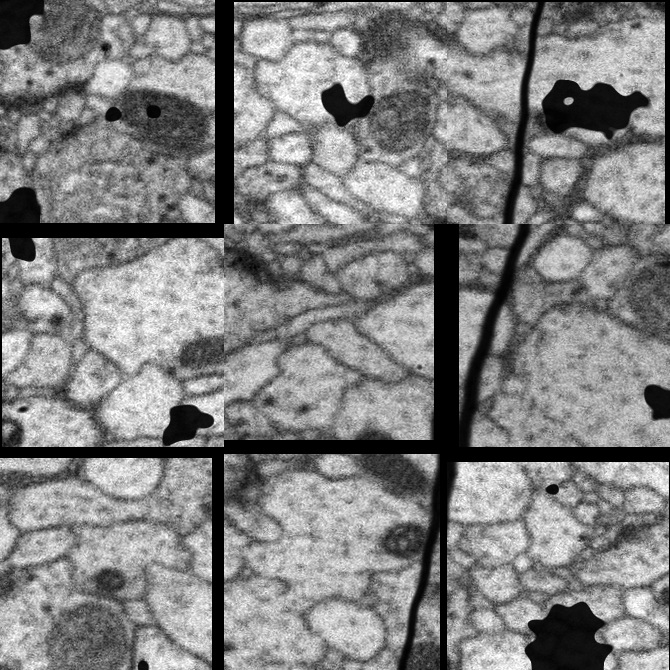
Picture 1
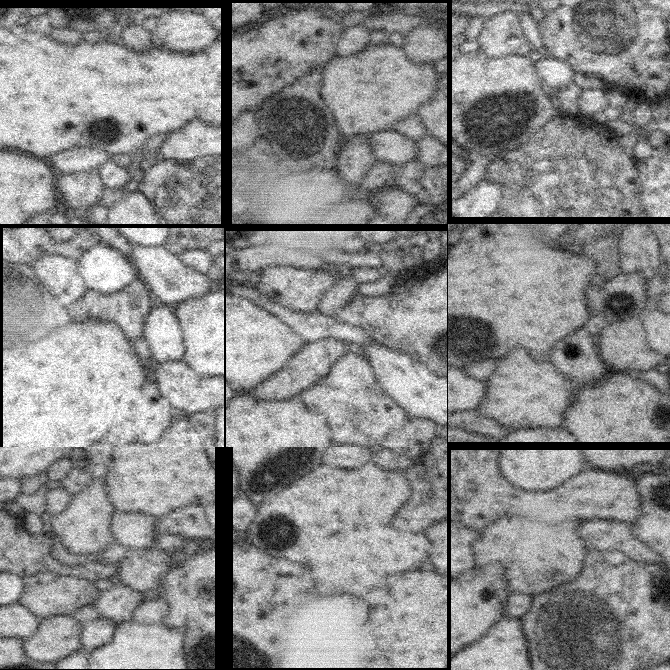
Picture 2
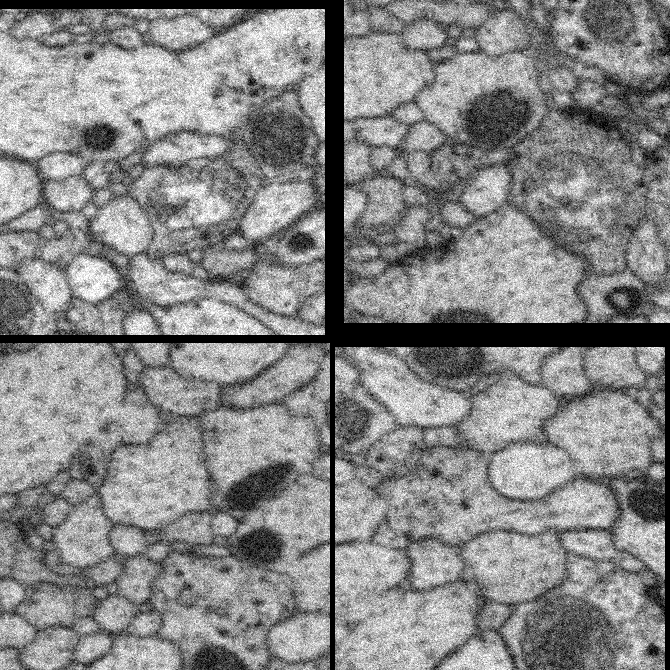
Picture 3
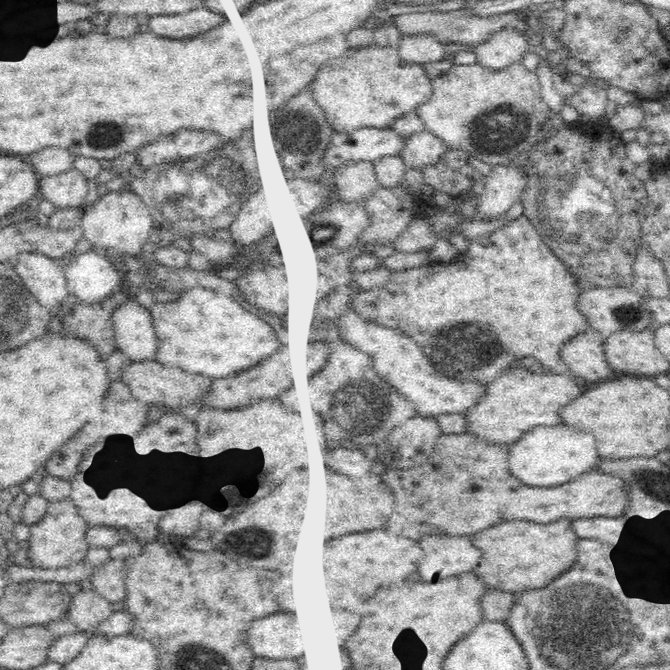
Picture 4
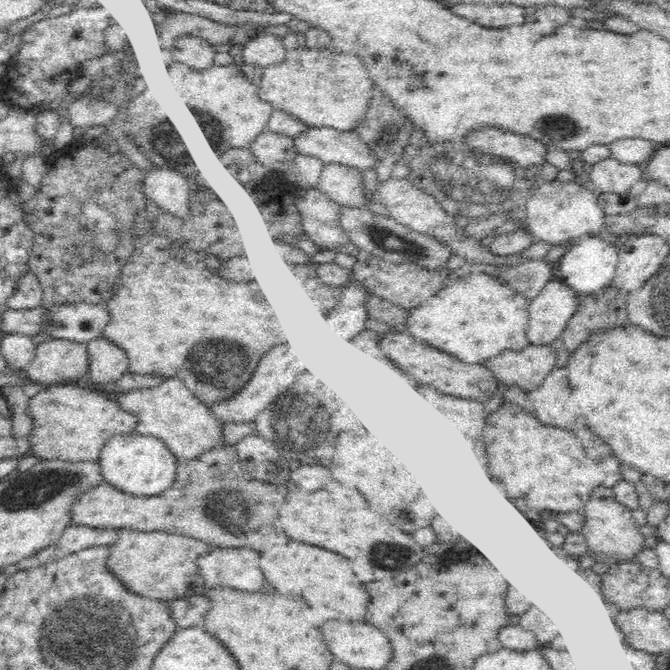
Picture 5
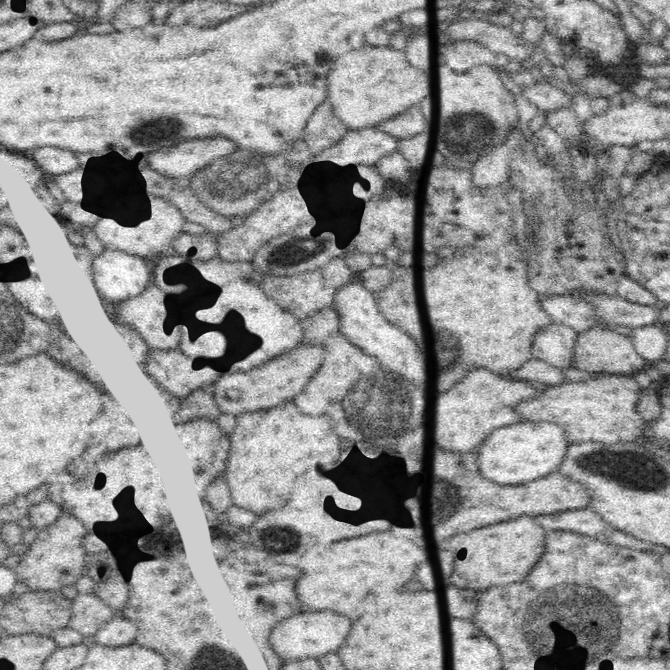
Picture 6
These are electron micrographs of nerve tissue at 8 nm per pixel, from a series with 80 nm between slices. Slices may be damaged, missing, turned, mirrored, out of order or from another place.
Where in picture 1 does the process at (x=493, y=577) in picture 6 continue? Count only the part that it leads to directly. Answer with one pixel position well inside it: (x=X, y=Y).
(x=106, y=560)

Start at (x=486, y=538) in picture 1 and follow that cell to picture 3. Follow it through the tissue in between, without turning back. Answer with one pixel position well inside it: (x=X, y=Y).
(x=129, y=541)

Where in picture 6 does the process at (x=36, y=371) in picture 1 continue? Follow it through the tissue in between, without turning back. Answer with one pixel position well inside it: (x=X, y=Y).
(x=603, y=351)

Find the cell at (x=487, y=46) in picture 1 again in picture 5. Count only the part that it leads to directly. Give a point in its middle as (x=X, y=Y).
(x=490, y=16)

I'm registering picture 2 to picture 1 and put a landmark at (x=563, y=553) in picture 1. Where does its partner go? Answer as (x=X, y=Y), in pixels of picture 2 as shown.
(x=82, y=538)

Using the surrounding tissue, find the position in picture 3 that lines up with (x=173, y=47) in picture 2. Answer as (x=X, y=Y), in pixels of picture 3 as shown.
(x=166, y=49)

